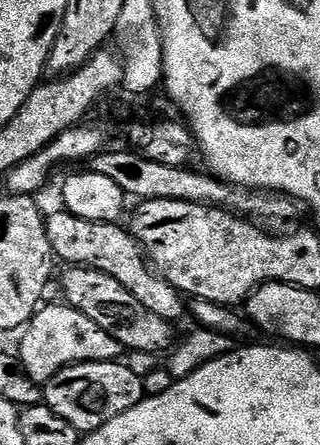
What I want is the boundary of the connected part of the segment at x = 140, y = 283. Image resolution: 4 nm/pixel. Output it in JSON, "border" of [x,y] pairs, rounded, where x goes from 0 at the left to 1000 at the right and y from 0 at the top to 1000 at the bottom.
{"border":[[[206,472],[184,474],[166,485],[153,483],[144,494],[144,526],[178,587],[203,584],[203,596],[244,602],[319,607],[369,625],[369,634],[381,634],[381,643],[394,643],[394,652],[406,652],[406,661],[419,661],[419,670],[431,670],[456,697],[481,697],[494,715],[559,724],[581,710],[578,667],[544,643],[522,638],[475,600],[450,560],[397,510],[331,499],[269,499],[269,490],[222,485]]]}

